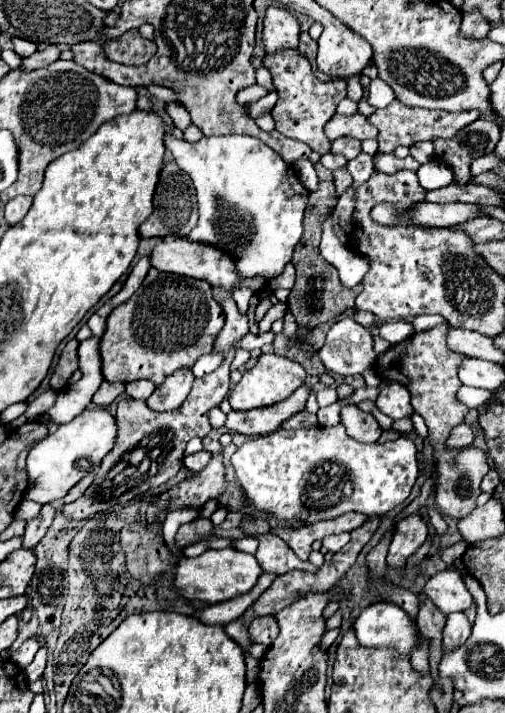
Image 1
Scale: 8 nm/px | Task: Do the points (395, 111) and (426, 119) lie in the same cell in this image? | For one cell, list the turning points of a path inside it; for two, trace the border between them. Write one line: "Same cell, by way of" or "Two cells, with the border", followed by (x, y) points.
Same cell, by way of (411, 114)

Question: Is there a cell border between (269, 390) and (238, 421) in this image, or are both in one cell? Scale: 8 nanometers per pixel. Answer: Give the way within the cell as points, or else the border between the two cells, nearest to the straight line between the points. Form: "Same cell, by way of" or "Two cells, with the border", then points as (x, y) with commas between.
Two cells, with the border (232, 410), (253, 410), (254, 408), (268, 407), (272, 404), (280, 403), (288, 398), (296, 388), (305, 384)

